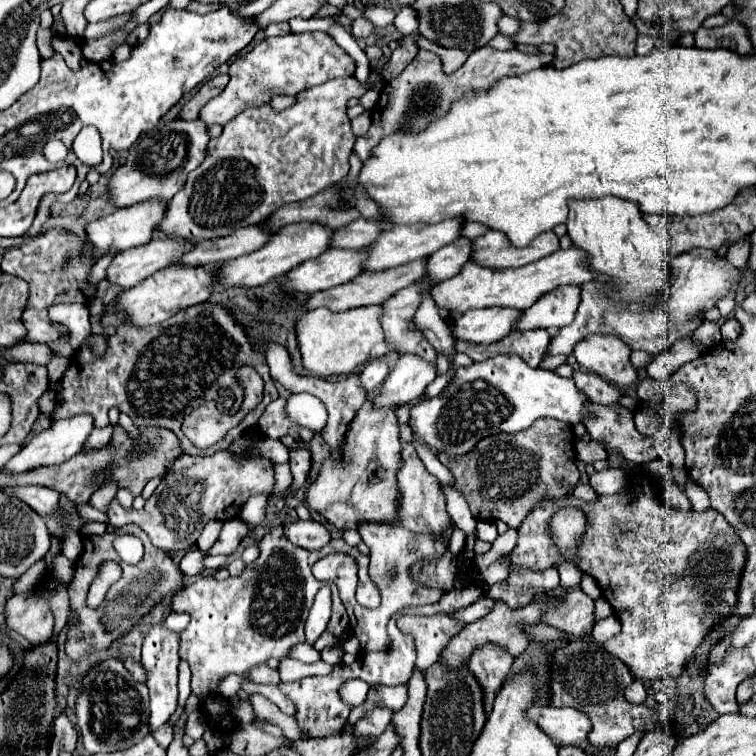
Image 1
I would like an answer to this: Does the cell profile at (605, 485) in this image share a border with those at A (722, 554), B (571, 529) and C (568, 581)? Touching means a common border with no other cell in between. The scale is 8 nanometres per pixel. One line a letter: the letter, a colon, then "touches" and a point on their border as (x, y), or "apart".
A: touches (619, 489)
B: apart
C: apart

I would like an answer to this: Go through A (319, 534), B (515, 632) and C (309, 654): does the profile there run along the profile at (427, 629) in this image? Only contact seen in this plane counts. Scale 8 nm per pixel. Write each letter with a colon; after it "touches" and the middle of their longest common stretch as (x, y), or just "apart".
A: apart
B: touches (449, 641)
C: apart

